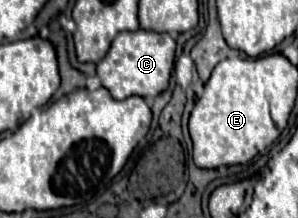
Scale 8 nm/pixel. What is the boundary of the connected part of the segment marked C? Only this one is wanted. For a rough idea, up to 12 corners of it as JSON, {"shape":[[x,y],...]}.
{"shape":[[120,32],[96,74],[116,100],[168,88],[176,42]]}

